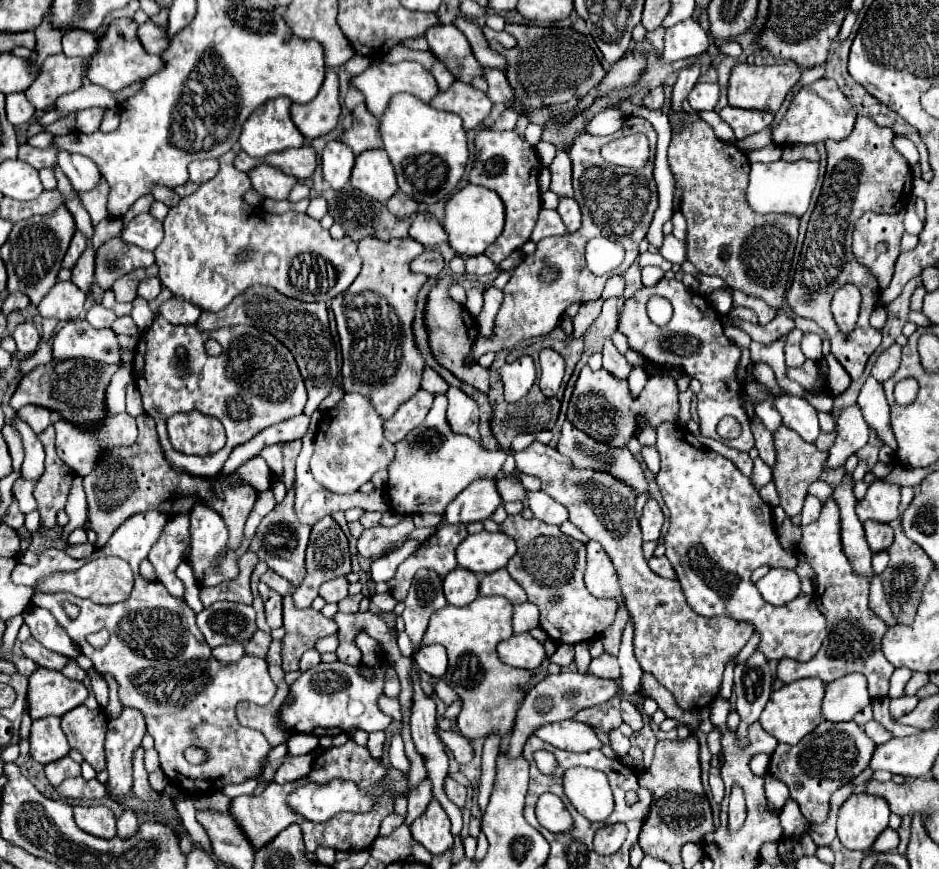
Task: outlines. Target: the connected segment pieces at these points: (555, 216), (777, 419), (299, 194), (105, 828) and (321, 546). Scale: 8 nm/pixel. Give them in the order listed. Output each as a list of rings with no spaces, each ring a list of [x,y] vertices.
[[[541,210],[531,240],[539,242],[547,236],[557,236],[557,234],[565,234],[565,232],[567,232],[567,228],[565,228],[557,210]]]
[[[769,398],[769,400],[765,400],[765,402],[757,402],[755,404],[755,414],[757,414],[757,418],[765,424],[765,428],[771,432],[771,434],[775,434],[777,432],[777,428],[781,426],[781,416],[779,416],[779,412],[773,408],[773,398]]]
[[[298,181],[298,183],[292,189],[288,200],[291,202],[298,202],[302,199],[309,198],[310,189],[303,183],[303,181]]]
[[[75,806],[75,822],[77,826],[93,834],[97,838],[114,838],[117,835],[116,822],[113,812],[105,806]]]
[[[325,516],[323,520],[317,522],[317,526],[311,530],[311,540],[307,546],[307,576],[303,580],[303,584],[298,587],[292,586],[285,578],[281,578],[279,574],[275,574],[273,570],[267,570],[261,580],[275,592],[279,592],[281,596],[291,594],[295,604],[299,608],[307,606],[307,598],[315,598],[319,594],[319,586],[331,578],[337,576],[347,576],[351,572],[351,562],[349,562],[349,546],[347,546],[347,538],[343,534],[343,530],[337,526],[337,522],[331,516]]]

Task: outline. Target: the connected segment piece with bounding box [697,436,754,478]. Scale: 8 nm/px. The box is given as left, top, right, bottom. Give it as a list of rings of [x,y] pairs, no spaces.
[[[704,436],[697,437],[697,440],[702,446],[705,446],[710,450],[717,452],[717,454],[730,459],[745,476],[751,478],[754,464],[747,452],[740,452],[729,448],[722,442]]]

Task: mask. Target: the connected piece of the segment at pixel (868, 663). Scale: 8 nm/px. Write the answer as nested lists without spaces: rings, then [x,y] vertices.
[[[829,498],[821,510],[821,516],[813,524],[801,526],[801,530],[803,538],[797,548],[797,556],[803,562],[809,562],[817,574],[815,602],[819,612],[825,616],[827,636],[819,652],[809,662],[781,660],[777,666],[777,678],[787,684],[817,676],[827,684],[851,672],[861,672],[869,682],[871,698],[885,698],[889,692],[889,678],[895,670],[881,652],[881,640],[889,626],[869,608],[869,580],[857,576],[849,560],[843,556],[839,536],[839,508],[835,500]]]

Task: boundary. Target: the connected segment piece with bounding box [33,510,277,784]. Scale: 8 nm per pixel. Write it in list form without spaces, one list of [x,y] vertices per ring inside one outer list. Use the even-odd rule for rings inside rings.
[[[157,510],[133,514],[115,530],[105,548],[93,552],[93,556],[119,556],[131,564],[135,588],[127,602],[101,606],[73,594],[47,594],[35,590],[33,604],[47,608],[57,618],[81,652],[93,660],[99,674],[115,676],[123,706],[137,708],[145,714],[147,730],[155,738],[155,750],[161,758],[161,768],[173,782],[179,782],[177,776],[183,776],[191,780],[203,778],[213,782],[221,780],[221,784],[241,784],[263,774],[267,754],[273,746],[259,730],[239,724],[235,706],[245,700],[261,706],[269,704],[277,688],[269,678],[267,662],[261,658],[247,654],[235,664],[215,660],[209,644],[195,624],[195,612],[185,604],[185,600],[171,596],[161,582],[147,582],[139,576],[139,562],[147,556],[149,546],[155,544],[167,520],[168,516]],[[63,596],[71,598],[71,602],[81,608],[77,620],[63,614]],[[99,628],[107,628],[111,636],[101,650],[95,650],[87,644],[85,636]],[[261,696],[269,696],[269,702]],[[189,746],[205,750],[207,760],[199,766],[187,762],[183,752]]]

